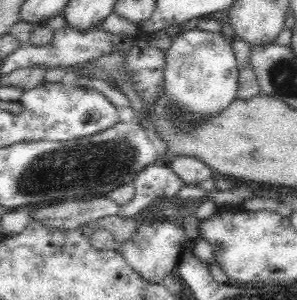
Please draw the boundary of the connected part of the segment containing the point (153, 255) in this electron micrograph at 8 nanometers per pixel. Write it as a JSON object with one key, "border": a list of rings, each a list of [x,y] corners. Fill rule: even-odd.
{"border":[[[175,217],[163,222],[155,221],[137,226],[135,238],[120,244],[119,249],[125,257],[125,261],[143,277],[143,280],[148,283],[161,283],[169,272],[175,271],[187,244],[184,228]]]}

